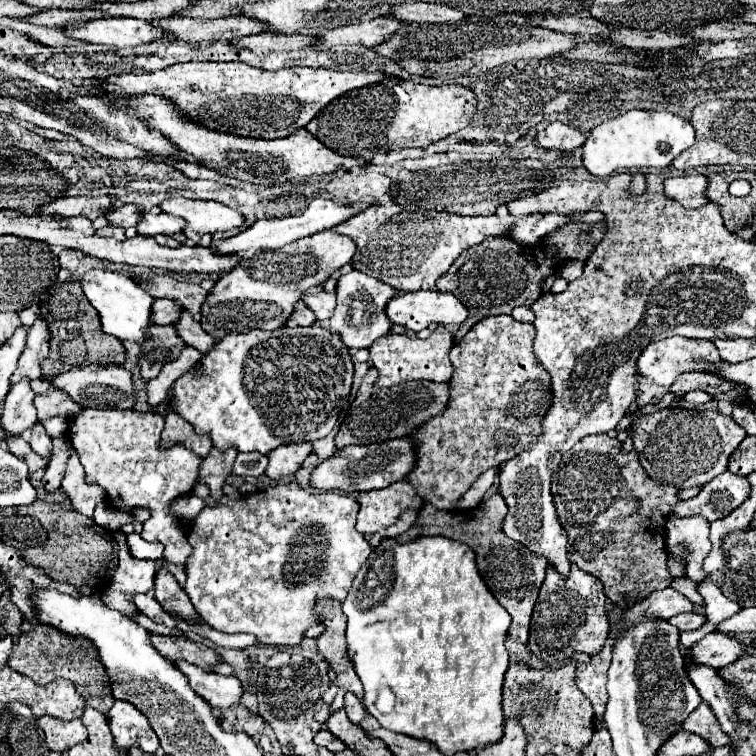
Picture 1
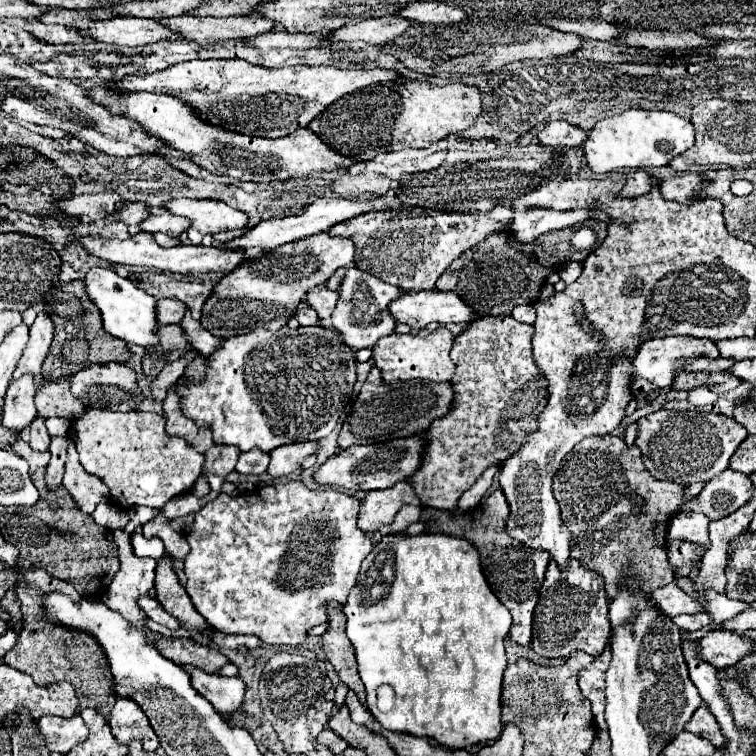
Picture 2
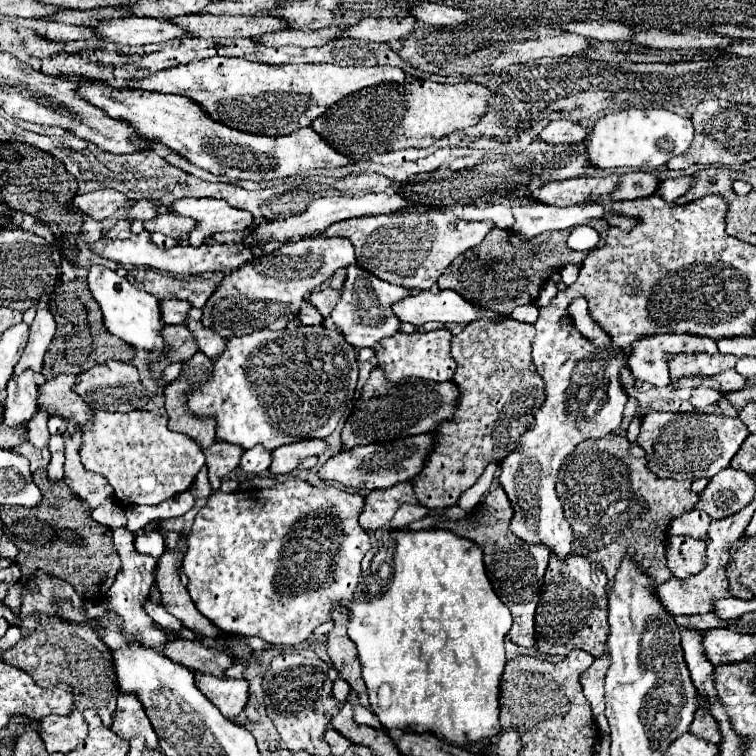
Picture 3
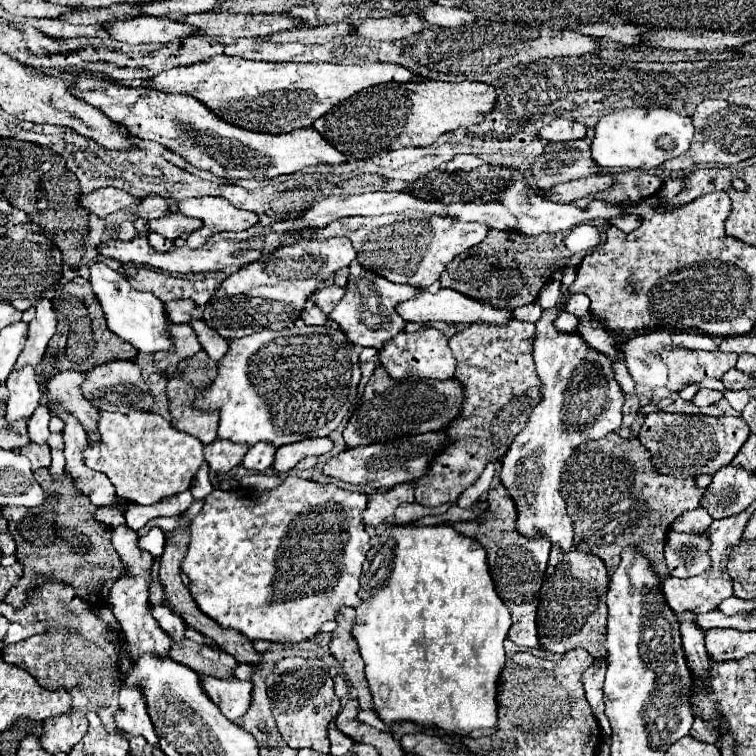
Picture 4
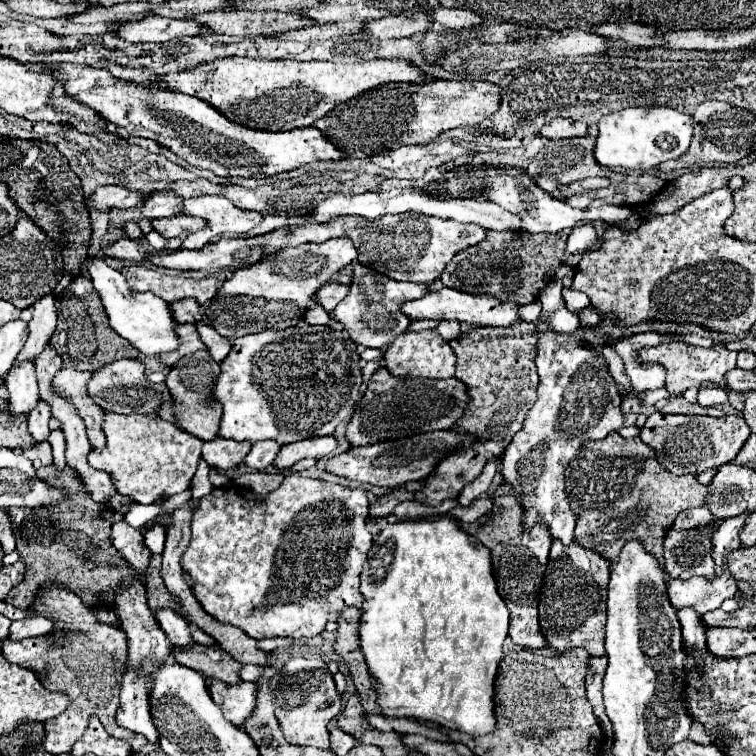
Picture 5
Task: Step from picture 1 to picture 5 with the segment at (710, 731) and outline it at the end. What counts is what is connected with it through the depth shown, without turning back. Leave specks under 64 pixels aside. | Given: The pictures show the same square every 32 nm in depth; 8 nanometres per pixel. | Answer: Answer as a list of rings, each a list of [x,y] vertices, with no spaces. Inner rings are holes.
[[[694,720],[692,728],[690,728],[690,736],[688,736],[688,738],[690,738],[690,740],[694,740],[694,742],[698,742],[698,744],[712,744],[712,742],[714,742],[712,734],[710,734],[710,732],[706,732],[704,724],[702,724],[702,722],[698,722],[698,720]]]

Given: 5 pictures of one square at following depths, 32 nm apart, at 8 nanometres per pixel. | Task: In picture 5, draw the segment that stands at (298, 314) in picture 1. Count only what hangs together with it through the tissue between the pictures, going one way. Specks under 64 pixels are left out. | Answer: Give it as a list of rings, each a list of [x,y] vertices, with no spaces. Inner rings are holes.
[[[312,302],[312,304],[308,304],[308,308],[304,312],[304,322],[308,322],[308,324],[328,324],[330,322],[330,314],[322,312],[320,304]]]

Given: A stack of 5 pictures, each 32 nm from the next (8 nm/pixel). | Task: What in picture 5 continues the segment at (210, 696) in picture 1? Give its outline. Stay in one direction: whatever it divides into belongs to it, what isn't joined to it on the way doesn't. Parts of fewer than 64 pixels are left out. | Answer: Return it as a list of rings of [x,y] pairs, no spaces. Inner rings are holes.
[[[206,678],[206,688],[214,702],[222,708],[222,714],[232,724],[240,726],[256,704],[256,684],[254,682],[236,682],[226,684],[214,678]]]

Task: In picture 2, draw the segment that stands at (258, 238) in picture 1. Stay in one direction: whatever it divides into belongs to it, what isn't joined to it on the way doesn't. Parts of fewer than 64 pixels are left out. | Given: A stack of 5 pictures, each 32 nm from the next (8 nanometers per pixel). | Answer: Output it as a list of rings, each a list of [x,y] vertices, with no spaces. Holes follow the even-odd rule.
[[[318,198],[310,204],[310,208],[300,214],[300,216],[286,216],[286,218],[278,218],[278,220],[260,220],[256,224],[256,228],[244,232],[242,236],[220,244],[222,250],[250,250],[250,248],[278,248],[282,244],[288,244],[288,242],[294,242],[294,240],[300,240],[300,238],[306,238],[306,236],[312,236],[312,234],[318,234],[318,232],[326,232],[330,230],[334,224],[340,224],[342,220],[348,220],[352,216],[358,216],[362,212],[368,212],[368,210],[380,210],[380,208],[386,208],[386,200],[384,198],[370,198],[370,200],[344,200],[344,198]]]

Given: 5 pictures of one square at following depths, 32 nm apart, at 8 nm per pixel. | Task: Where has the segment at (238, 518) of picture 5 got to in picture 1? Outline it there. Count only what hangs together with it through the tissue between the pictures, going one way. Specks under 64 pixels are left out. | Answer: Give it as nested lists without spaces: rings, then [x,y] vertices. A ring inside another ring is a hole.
[[[294,482],[278,484],[240,500],[222,496],[214,508],[206,506],[190,530],[194,552],[190,566],[186,566],[188,580],[184,584],[198,616],[218,632],[248,632],[268,646],[300,644],[304,630],[318,624],[314,616],[316,600],[336,598],[344,602],[356,572],[372,552],[366,538],[356,530],[358,510],[354,496],[344,492],[310,494]]]

